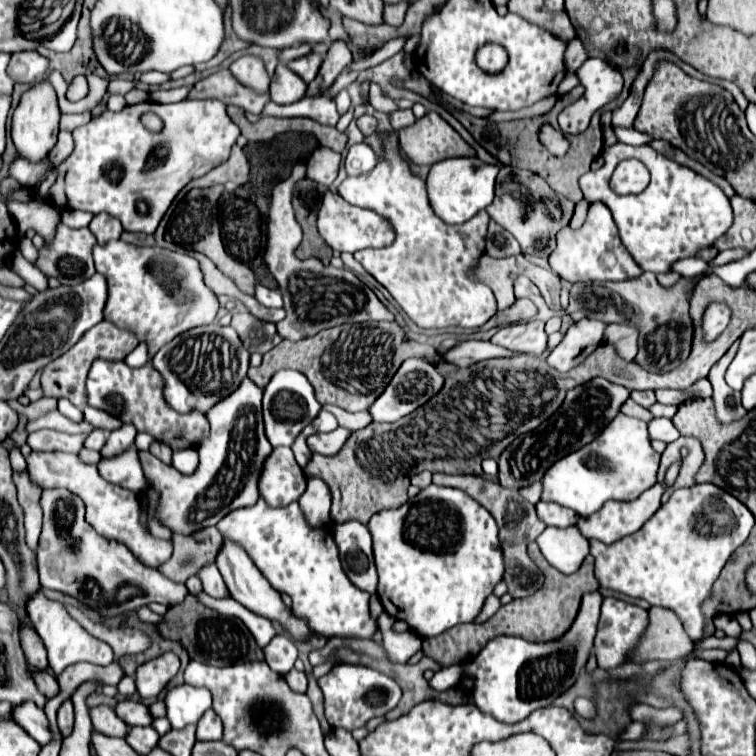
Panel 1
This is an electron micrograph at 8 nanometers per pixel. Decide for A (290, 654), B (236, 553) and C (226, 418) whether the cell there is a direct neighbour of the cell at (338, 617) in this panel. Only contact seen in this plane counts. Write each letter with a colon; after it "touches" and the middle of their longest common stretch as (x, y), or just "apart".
A: apart
B: touches (254, 563)
C: touches (237, 509)

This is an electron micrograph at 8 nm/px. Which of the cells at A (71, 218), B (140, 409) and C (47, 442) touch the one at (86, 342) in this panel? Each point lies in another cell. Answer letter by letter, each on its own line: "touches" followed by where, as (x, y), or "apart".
A: apart
B: touches (88, 372)
C: apart

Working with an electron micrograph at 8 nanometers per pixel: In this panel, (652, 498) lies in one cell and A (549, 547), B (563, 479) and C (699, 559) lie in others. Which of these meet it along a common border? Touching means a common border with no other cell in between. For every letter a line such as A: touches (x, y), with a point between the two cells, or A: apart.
A: touches (582, 533)
B: touches (617, 500)
C: touches (631, 533)

